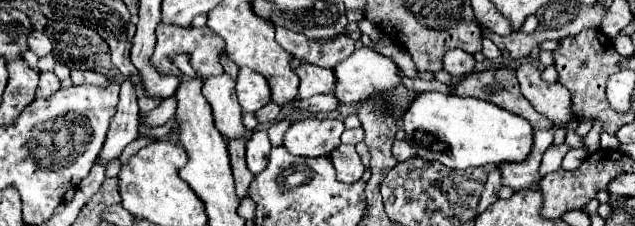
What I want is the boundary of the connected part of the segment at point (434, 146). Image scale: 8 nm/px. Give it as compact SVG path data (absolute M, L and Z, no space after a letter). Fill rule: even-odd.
M423 92L419 94L403 118L403 128L407 132L405 140L417 150L417 156L423 160L437 160L447 168L473 168L487 164L503 164L503 162L525 162L533 150L533 128L525 118L511 114L495 104L477 98L459 98L455 94L441 92Z

